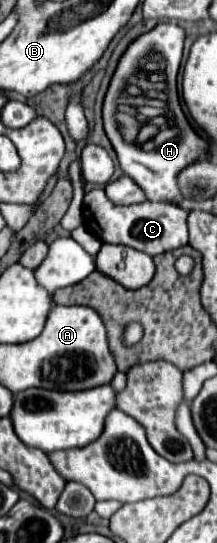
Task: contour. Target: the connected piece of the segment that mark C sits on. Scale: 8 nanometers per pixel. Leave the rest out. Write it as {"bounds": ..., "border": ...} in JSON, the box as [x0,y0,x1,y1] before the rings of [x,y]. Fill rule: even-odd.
{"bounds":[83,188,189,256],"border":[[[95,188],[87,192],[83,198],[83,226],[87,228],[87,232],[97,236],[101,242],[125,244],[149,256],[157,256],[157,254],[163,254],[167,250],[175,250],[187,244],[189,240],[187,214],[189,214],[187,210],[171,202],[145,200],[141,204],[119,206],[107,198],[103,188]]]}

